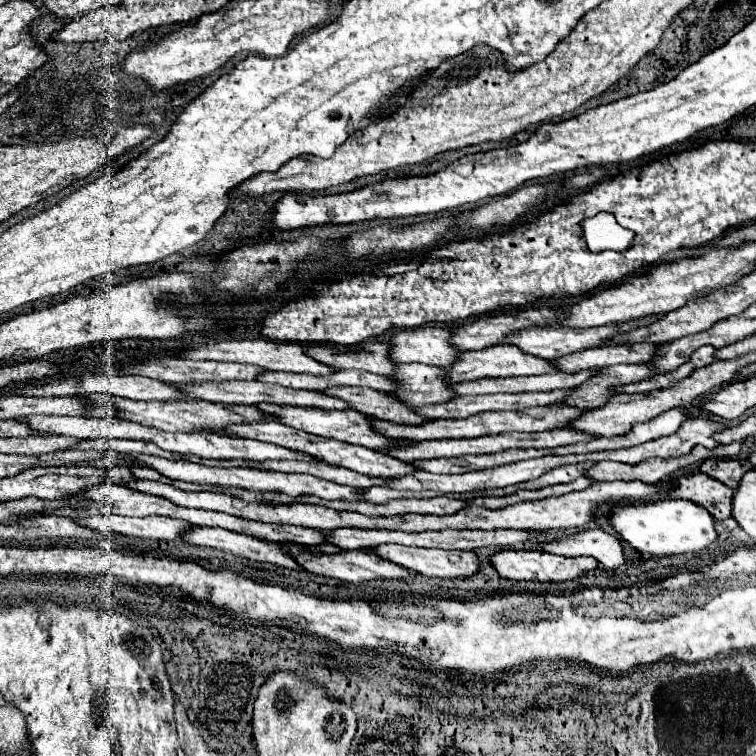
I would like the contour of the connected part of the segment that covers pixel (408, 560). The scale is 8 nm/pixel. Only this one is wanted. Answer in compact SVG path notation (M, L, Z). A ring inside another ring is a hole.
M378 545L374 551L396 565L428 577L464 579L480 571L480 557L474 551L442 551L404 545Z

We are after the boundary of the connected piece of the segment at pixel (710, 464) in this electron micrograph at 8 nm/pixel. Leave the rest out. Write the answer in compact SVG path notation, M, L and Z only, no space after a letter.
M706 459L702 465L700 465L700 471L722 481L724 485L736 489L742 475L746 471L754 469L752 463L744 461L744 459Z

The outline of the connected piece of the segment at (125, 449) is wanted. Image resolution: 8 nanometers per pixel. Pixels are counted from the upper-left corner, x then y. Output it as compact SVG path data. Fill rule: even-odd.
M88 439L78 445L78 449L98 449L98 451L114 451L114 453L144 453L144 455L156 455L166 459L182 459L178 453L164 451L152 443L144 441L132 441L132 439Z

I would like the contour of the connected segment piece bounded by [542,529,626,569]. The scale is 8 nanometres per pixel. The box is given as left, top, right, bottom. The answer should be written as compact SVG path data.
M588 529L572 537L562 537L560 541L548 541L542 545L542 549L554 555L568 555L568 557L588 555L598 559L608 569L618 569L626 561L622 543L602 529Z

